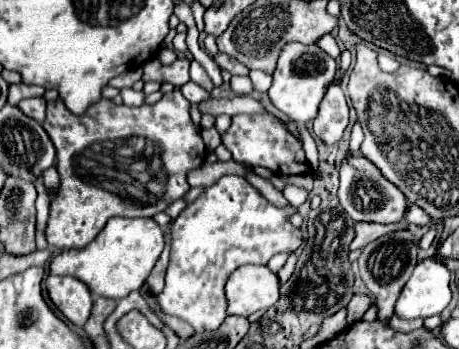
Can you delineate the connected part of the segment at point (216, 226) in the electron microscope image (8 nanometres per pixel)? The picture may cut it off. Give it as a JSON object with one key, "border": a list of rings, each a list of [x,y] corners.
{"border":[[[222,176],[214,186],[206,188],[192,204],[188,204],[180,216],[172,222],[170,234],[170,264],[166,270],[166,286],[154,296],[164,314],[186,320],[196,332],[212,330],[226,318],[228,300],[224,296],[224,284],[228,276],[242,264],[268,264],[278,252],[292,254],[304,242],[302,230],[290,224],[292,208],[276,208],[258,190],[254,190],[242,176]]]}

